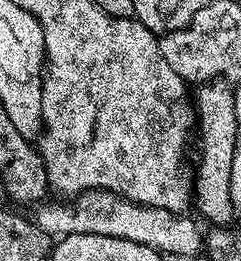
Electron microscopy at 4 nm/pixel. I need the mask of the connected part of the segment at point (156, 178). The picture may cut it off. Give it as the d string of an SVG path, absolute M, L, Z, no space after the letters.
M128 18L126 24L130 30L134 30L134 44L130 46L132 50L132 60L134 62L44 62L44 77L42 79L42 125L44 127L36 145L38 153L44 160L46 169L46 181L49 189L54 190L58 196L77 196L85 194L87 190L111 190L113 194L118 194L122 198L130 198L134 202L139 202L142 206L155 206L164 208L173 214L182 214L185 206L192 202L192 170L186 167L186 145L191 145L192 131L196 126L196 111L192 101L191 91L188 84L175 70L168 65L168 60L158 58L160 44L159 35L153 30L149 30L138 21L137 18Z

